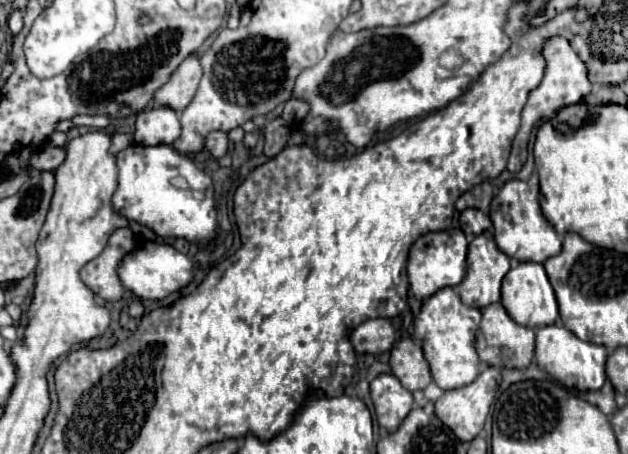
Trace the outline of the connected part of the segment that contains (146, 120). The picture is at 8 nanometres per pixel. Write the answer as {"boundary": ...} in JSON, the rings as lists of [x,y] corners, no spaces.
{"boundary":[[[157,106],[149,110],[141,110],[137,116],[135,142],[145,146],[157,144],[173,144],[181,134],[179,116],[169,106]]]}

